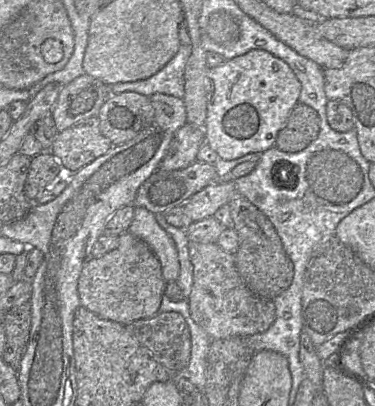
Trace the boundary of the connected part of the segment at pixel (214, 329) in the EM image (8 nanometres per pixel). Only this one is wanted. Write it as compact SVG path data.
M189 241L189 255L193 265L193 286L187 299L190 314L212 339L225 339L234 336L248 337L266 331L275 320L273 299L254 294L244 283L235 265L234 254L225 252L216 243L197 243Z

